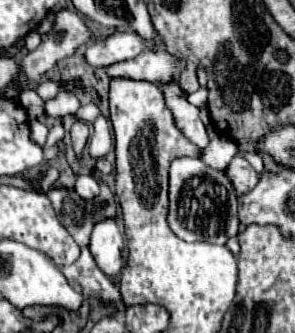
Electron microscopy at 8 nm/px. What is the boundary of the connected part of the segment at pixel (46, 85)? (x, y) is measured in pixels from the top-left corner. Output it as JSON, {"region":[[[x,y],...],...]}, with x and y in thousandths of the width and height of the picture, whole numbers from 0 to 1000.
{"region":[[[146,234],[139,252],[132,252],[119,270],[125,270],[125,282],[132,282],[146,300],[173,300],[173,294],[186,294],[186,288],[200,282],[207,258],[200,258],[193,246],[166,240],[166,234]]]}

